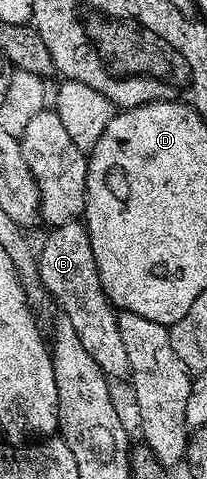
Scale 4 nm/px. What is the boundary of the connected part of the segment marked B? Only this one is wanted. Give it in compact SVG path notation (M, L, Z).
M76 220L52 226L46 232L47 239L44 240L43 247L38 247L37 250L39 280L44 291L55 297L63 309L60 310L62 317L67 318L69 324L73 324L85 352L89 352L89 356L97 360L108 379L126 379L131 373L129 355L125 352L125 344L121 340L116 311L107 299L107 293L99 279L86 225Z

